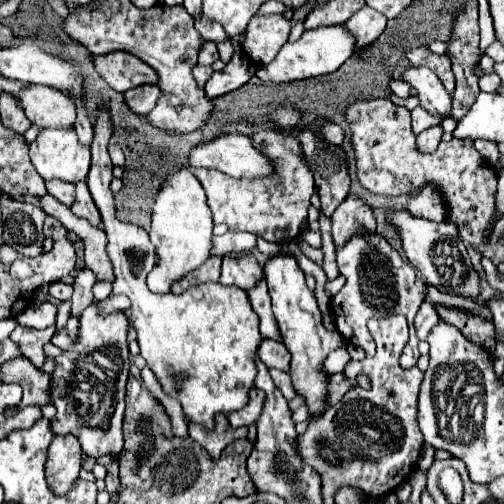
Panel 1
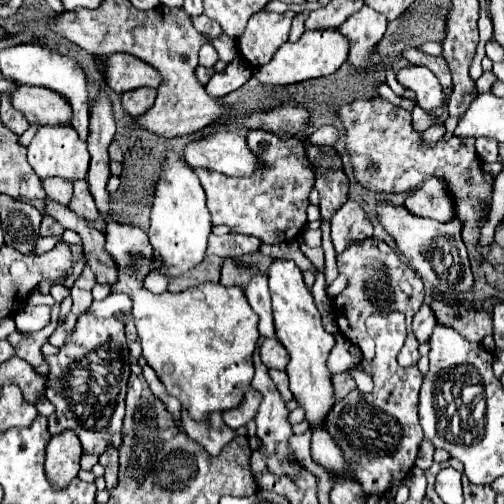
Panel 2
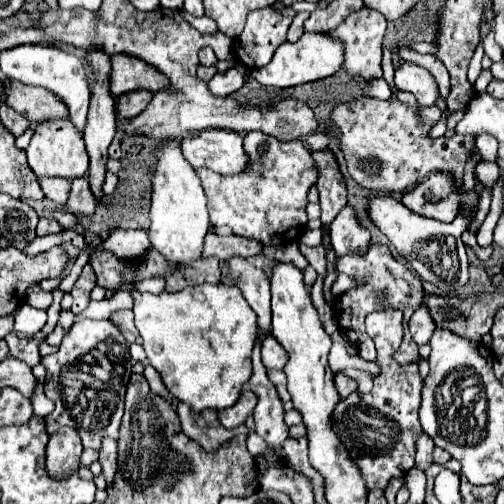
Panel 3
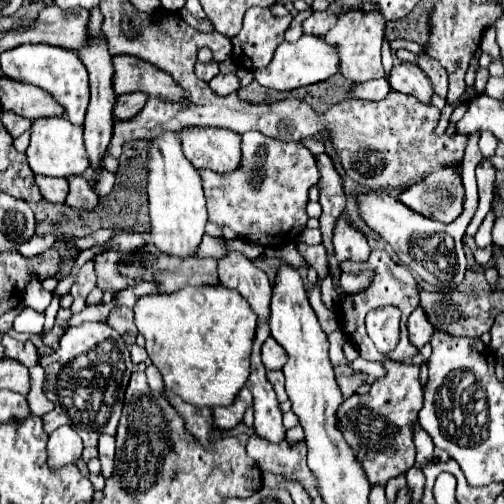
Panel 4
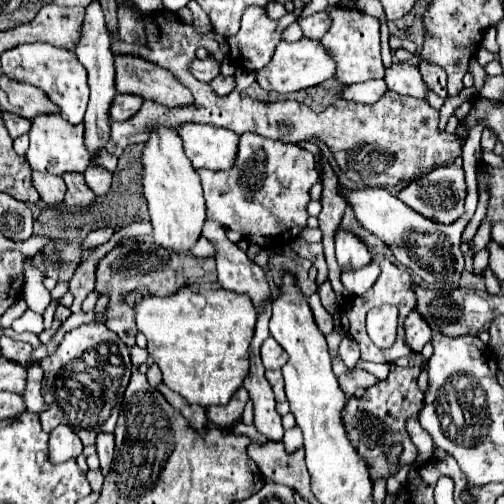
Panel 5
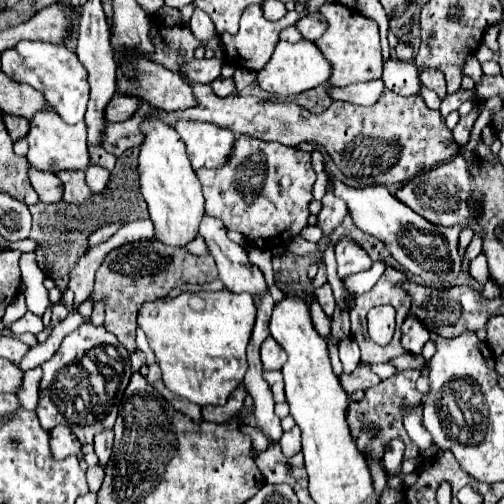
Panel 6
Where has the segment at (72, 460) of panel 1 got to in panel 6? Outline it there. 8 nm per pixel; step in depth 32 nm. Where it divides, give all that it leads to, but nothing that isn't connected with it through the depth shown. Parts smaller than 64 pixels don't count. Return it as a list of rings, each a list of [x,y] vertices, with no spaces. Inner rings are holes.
[[[56,426],[50,432],[50,448],[54,460],[66,460],[70,454],[80,454],[82,444],[72,436],[72,430],[68,426]]]

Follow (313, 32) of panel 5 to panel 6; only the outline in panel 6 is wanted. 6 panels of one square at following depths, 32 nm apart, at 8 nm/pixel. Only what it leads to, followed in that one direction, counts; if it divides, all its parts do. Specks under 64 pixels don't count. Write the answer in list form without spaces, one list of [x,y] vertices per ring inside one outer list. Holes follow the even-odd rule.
[[[320,12],[300,18],[296,22],[296,26],[300,28],[300,32],[306,40],[318,40],[324,34],[324,28],[328,28],[328,24],[324,24],[324,16],[320,16]]]

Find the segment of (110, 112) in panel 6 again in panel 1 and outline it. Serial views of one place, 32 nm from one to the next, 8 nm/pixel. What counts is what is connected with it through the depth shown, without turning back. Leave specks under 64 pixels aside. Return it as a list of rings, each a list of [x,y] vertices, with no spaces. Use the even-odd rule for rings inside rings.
[[[152,84],[152,86],[140,86],[140,88],[132,88],[128,92],[124,92],[126,96],[126,104],[138,112],[138,114],[148,114],[152,112],[152,108],[156,106],[156,100],[160,98],[160,86]]]

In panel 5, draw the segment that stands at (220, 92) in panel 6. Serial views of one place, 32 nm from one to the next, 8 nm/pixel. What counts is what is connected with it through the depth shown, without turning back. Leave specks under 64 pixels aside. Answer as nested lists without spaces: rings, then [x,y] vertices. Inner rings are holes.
[[[218,74],[212,82],[210,82],[212,90],[218,94],[218,96],[226,96],[230,94],[234,88],[236,88],[236,78],[234,76],[222,76]]]

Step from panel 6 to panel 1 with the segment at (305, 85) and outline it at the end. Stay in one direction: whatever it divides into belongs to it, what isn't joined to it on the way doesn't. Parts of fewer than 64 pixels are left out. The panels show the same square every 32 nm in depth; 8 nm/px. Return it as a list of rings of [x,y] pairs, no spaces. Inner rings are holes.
[[[344,24],[338,26],[320,26],[316,30],[306,30],[298,42],[284,44],[278,56],[270,64],[262,64],[256,70],[256,76],[260,76],[266,82],[292,82],[312,76],[322,76],[336,72],[352,54],[356,48],[356,36],[352,36]]]

